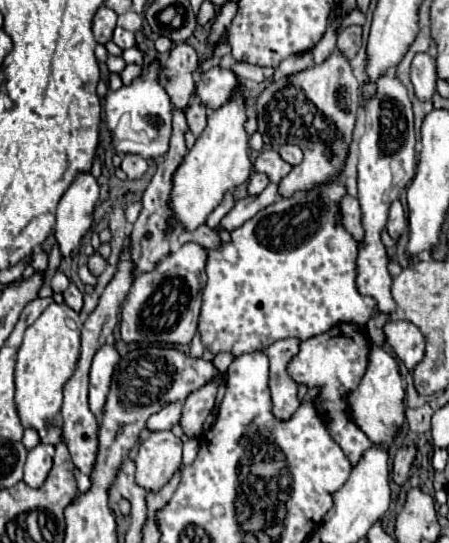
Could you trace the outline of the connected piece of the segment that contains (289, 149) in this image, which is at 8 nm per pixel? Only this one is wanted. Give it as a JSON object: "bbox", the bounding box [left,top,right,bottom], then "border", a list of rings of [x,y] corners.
{"bbox":[279,145,303,165],"border":[[[283,145],[281,149],[279,149],[279,155],[281,155],[281,159],[285,159],[289,165],[297,165],[297,163],[301,163],[301,159],[303,159],[303,153],[301,153],[301,149],[297,147],[297,145]]]}

